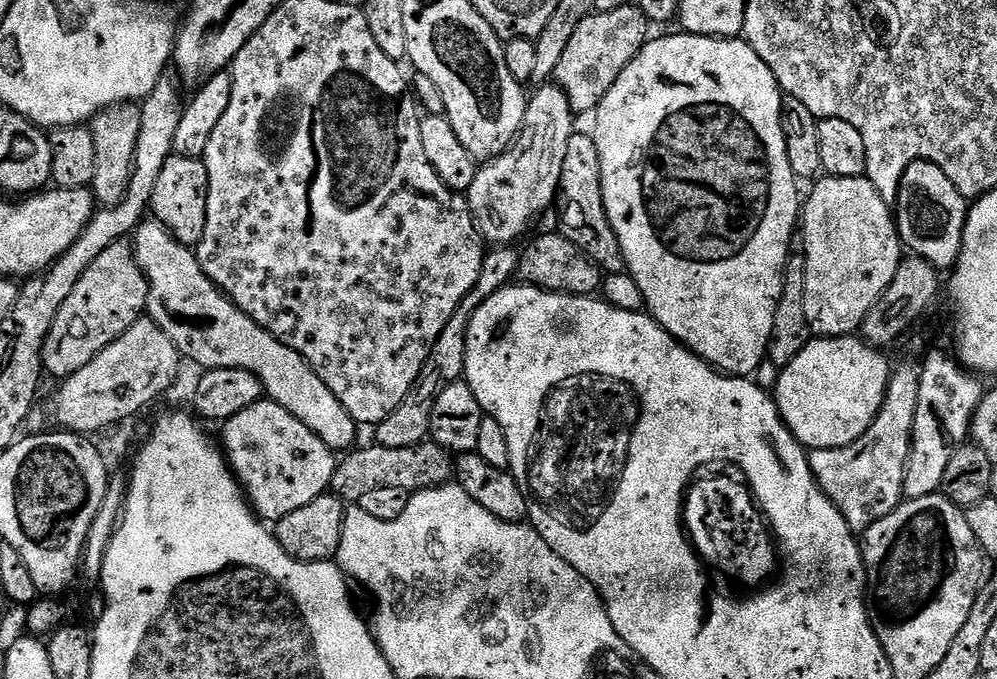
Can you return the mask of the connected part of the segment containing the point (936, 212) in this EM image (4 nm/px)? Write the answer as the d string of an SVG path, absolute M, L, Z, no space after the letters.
M916 160L902 174L900 189L894 201L896 232L900 243L911 255L920 256L938 270L951 269L955 264L964 233L964 220L968 217L969 201L934 166L925 160Z

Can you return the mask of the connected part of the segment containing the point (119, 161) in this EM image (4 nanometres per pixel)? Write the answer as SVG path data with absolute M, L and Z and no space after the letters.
M125 102L104 108L90 121L92 149L94 150L94 178L90 191L97 205L112 208L128 192L132 173L134 146L138 144L138 130L142 130L142 114L135 103Z

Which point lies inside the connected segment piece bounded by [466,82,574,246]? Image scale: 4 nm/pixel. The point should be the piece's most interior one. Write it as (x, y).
(508, 192)

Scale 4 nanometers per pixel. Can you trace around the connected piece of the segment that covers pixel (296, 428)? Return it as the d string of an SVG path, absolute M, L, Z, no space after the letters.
M271 402L254 403L248 409L223 421L222 428L224 428L222 452L226 457L228 467L249 505L261 521L275 522L286 518L286 514L294 514L294 510L302 510L302 506L314 502L314 498L325 495L331 489L337 461L328 460L329 448L282 406Z

